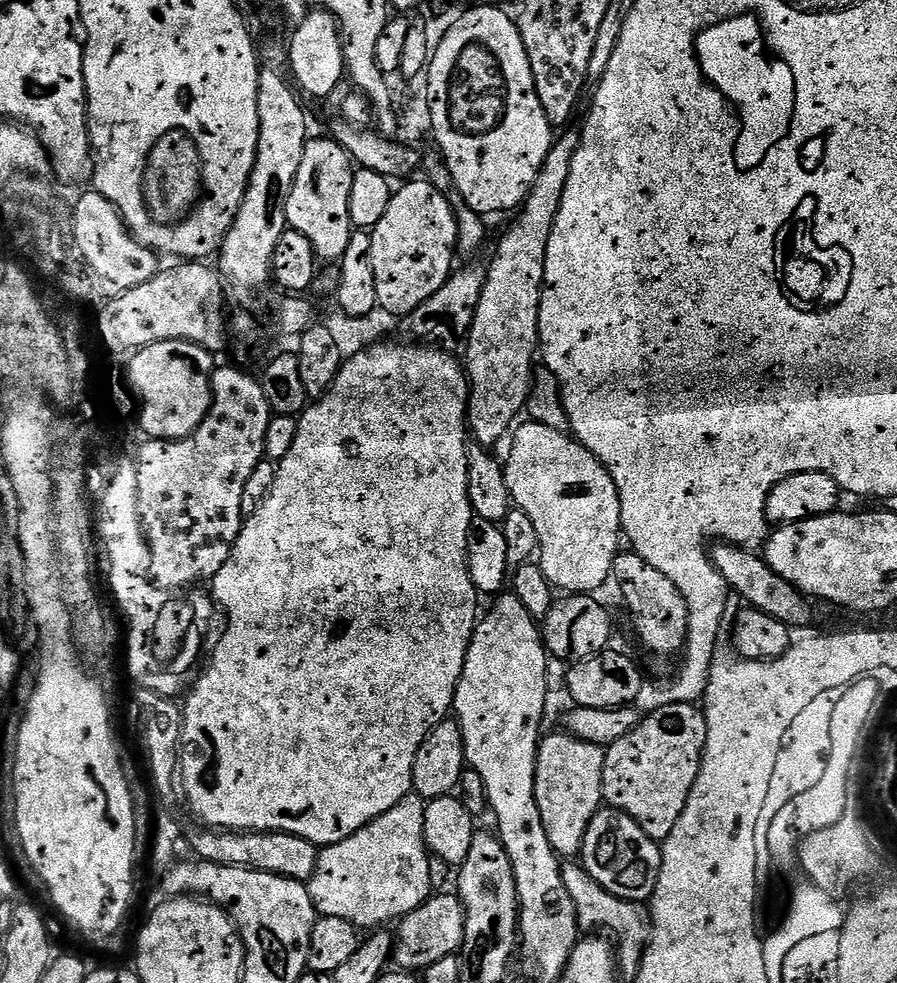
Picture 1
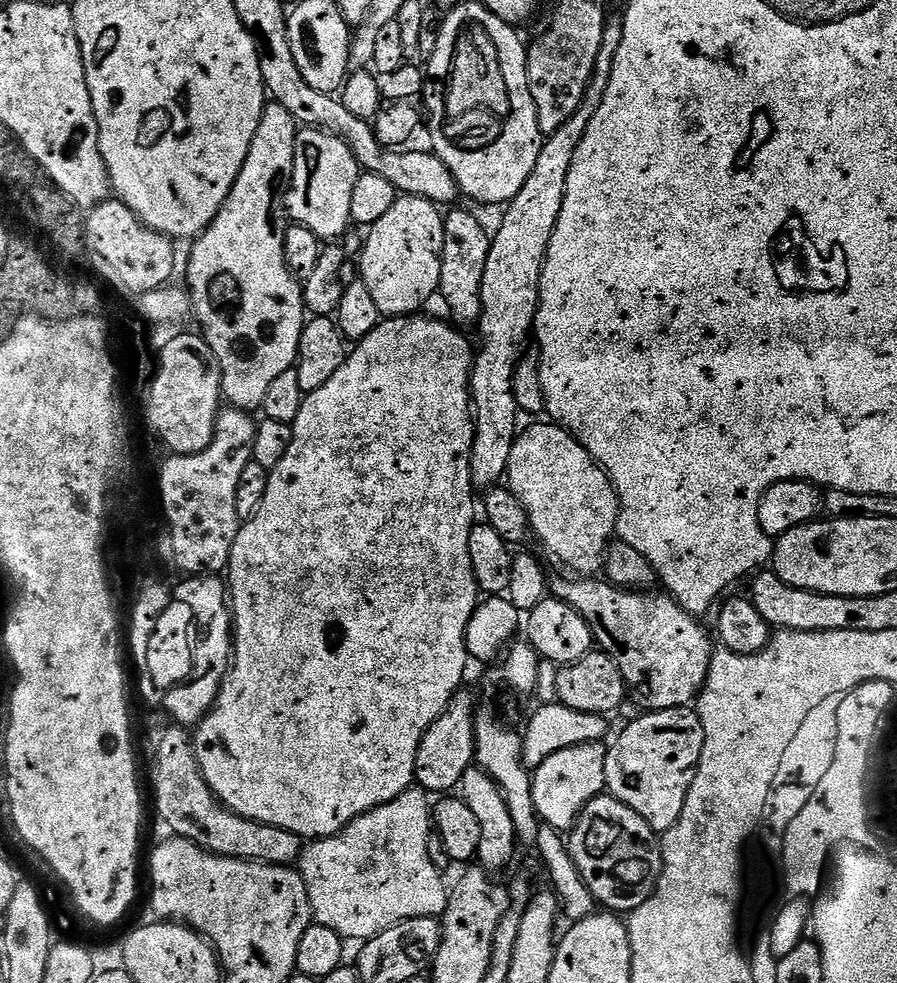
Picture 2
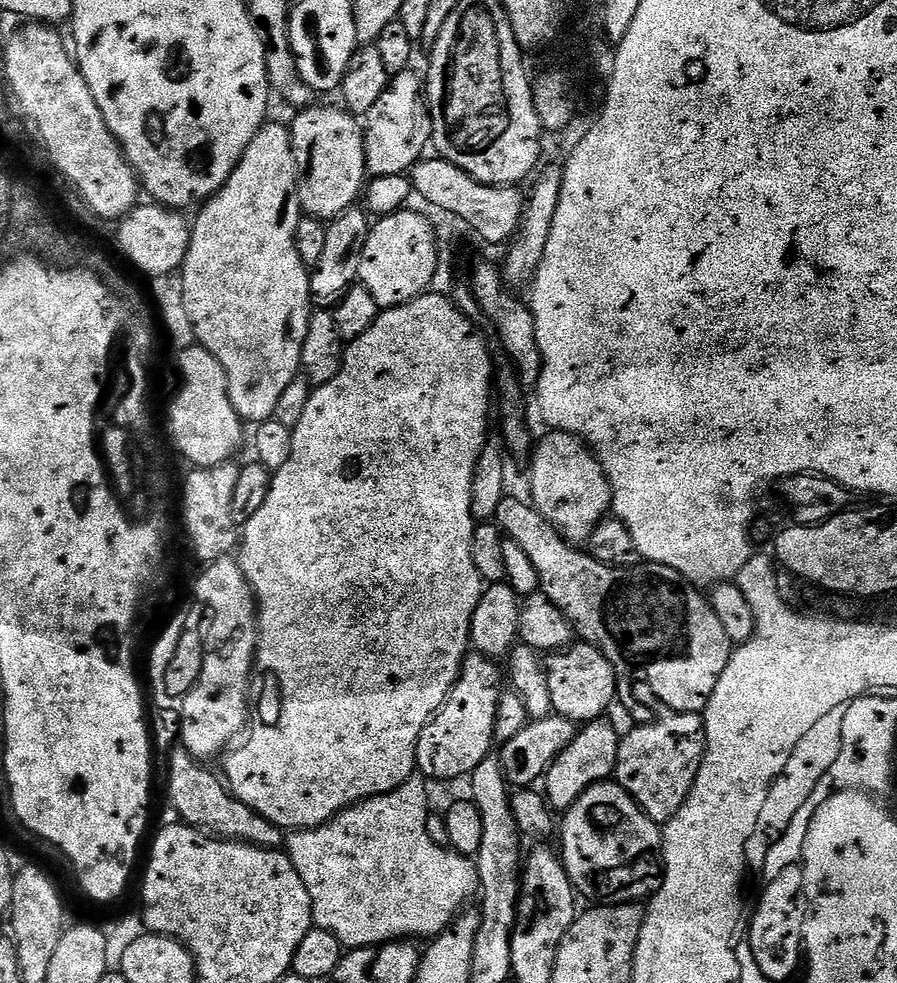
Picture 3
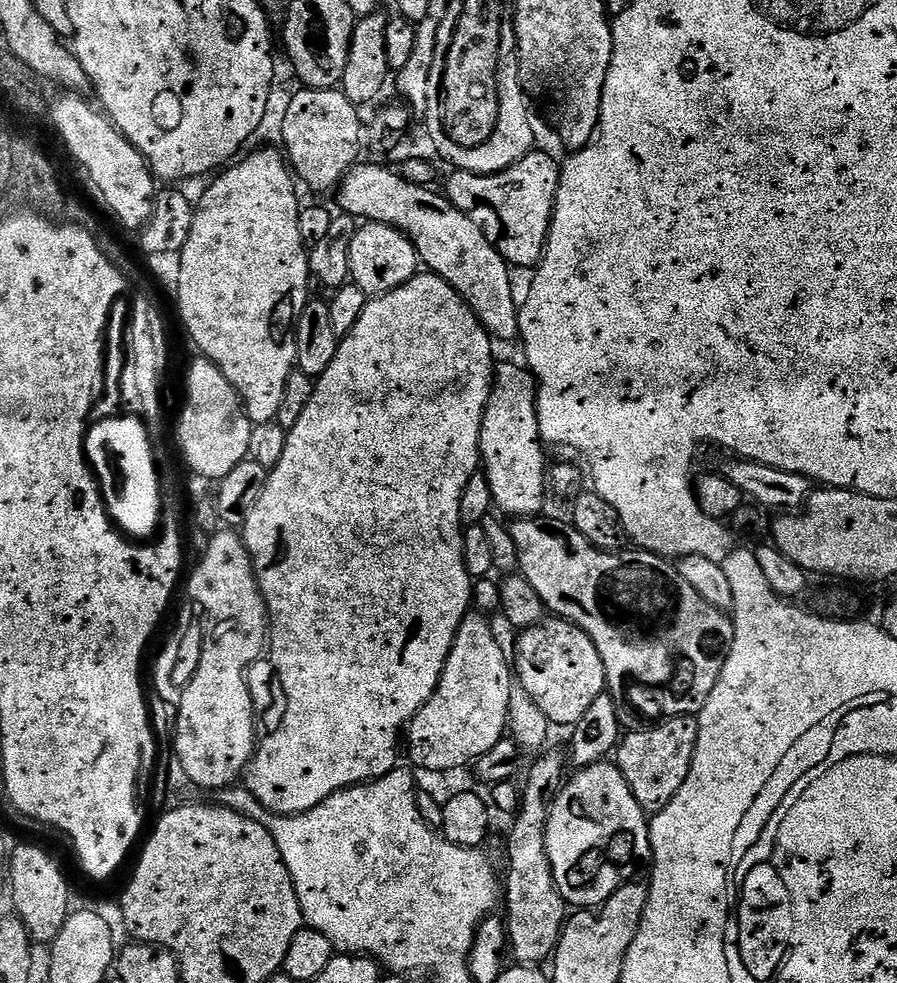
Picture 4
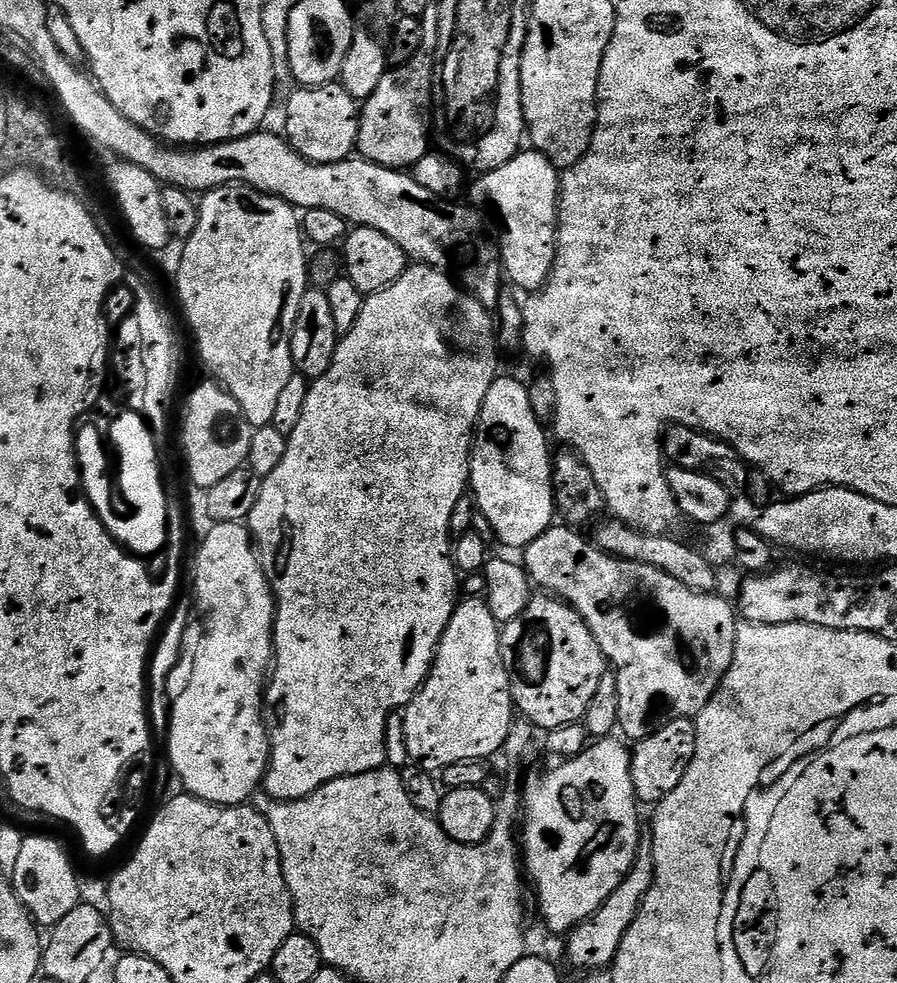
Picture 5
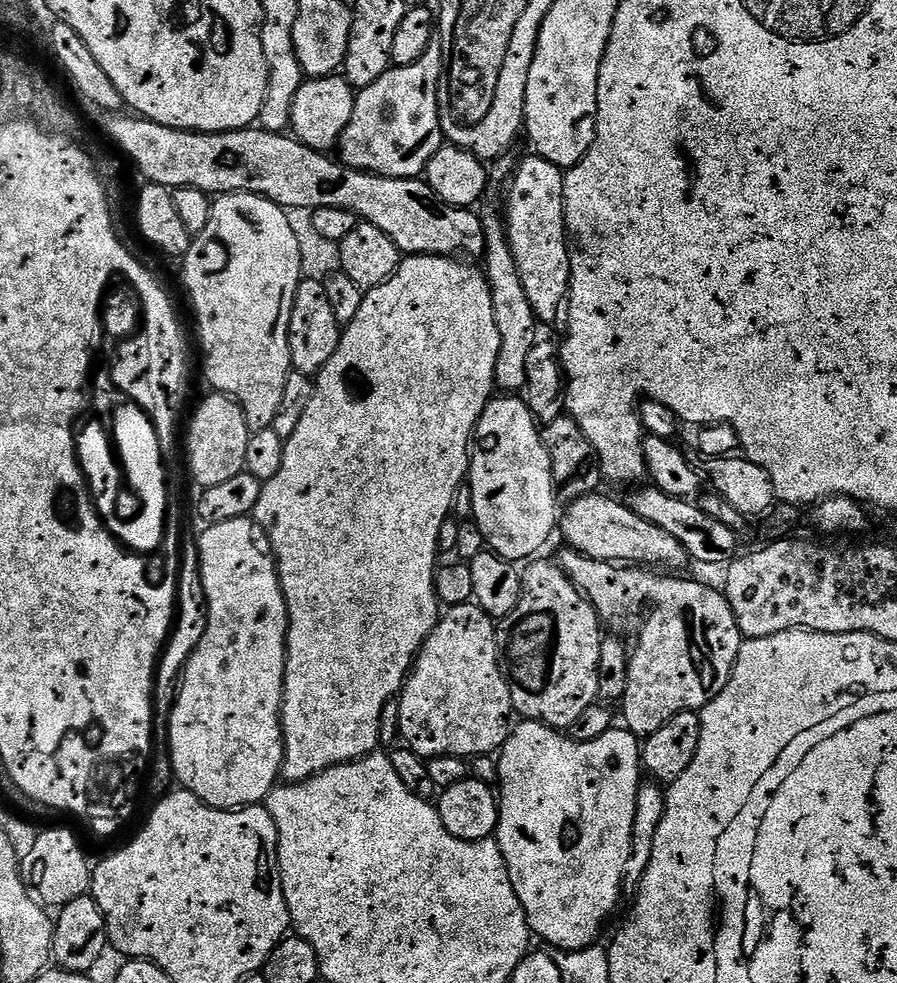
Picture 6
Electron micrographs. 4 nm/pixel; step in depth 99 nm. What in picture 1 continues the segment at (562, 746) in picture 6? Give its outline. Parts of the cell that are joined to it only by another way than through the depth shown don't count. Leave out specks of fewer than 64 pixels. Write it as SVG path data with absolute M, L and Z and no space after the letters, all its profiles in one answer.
M604 806L594 814L584 835L582 863L590 878L594 878L598 886L606 886L610 894L623 900L648 902L662 870L660 849L661 845L652 840L634 818L617 808Z

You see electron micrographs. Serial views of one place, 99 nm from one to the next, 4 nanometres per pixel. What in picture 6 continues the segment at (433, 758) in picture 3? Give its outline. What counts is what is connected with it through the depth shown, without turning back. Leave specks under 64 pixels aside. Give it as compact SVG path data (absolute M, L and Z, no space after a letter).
M455 604L441 615L440 621L436 623L436 629L421 646L420 653L412 664L412 671L408 673L408 678L404 682L404 689L398 697L403 743L417 756L490 756L499 753L508 741L514 709L510 681L500 666L500 651L496 645L497 627L497 621L487 616L479 604Z

